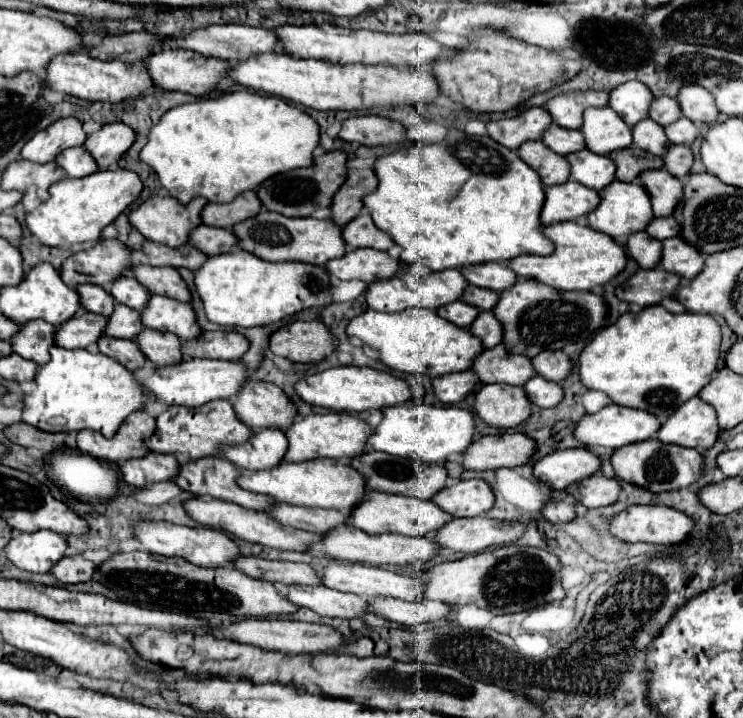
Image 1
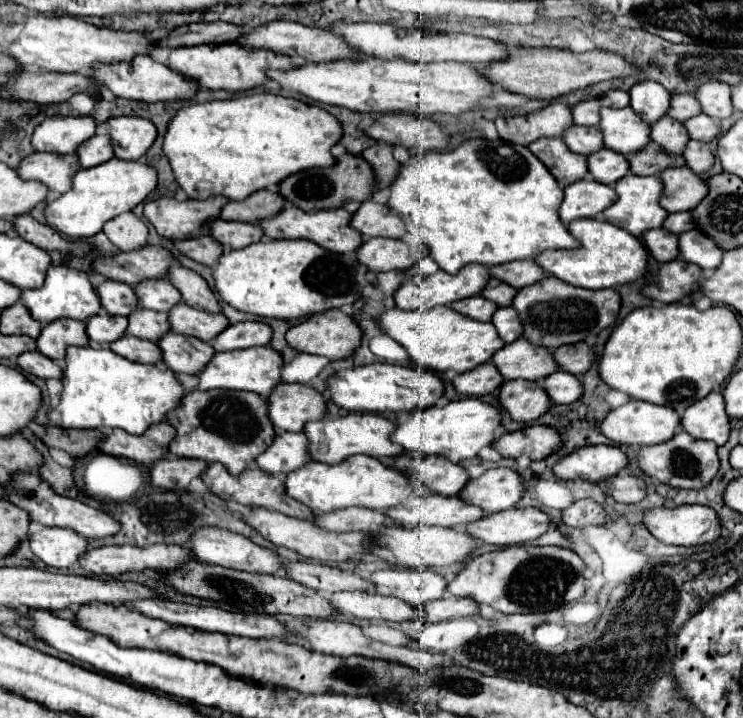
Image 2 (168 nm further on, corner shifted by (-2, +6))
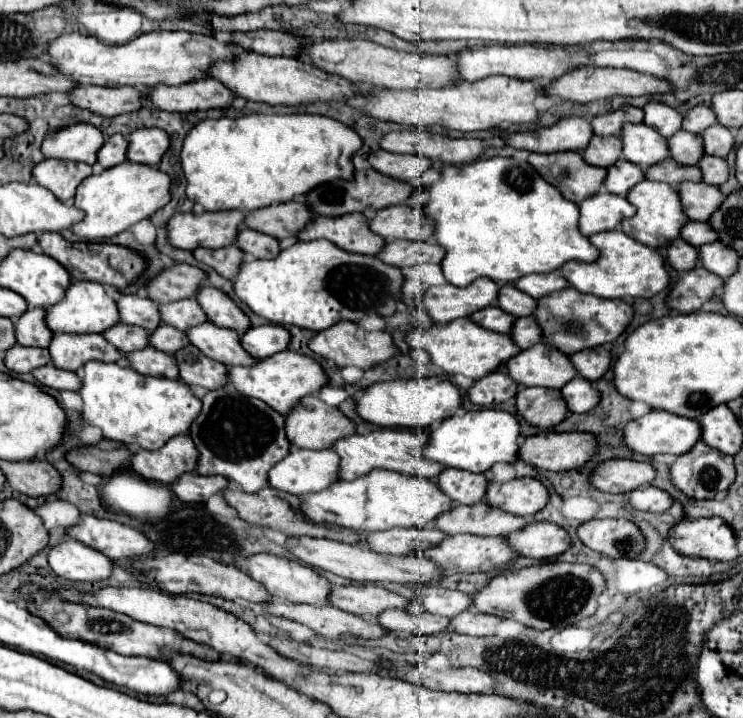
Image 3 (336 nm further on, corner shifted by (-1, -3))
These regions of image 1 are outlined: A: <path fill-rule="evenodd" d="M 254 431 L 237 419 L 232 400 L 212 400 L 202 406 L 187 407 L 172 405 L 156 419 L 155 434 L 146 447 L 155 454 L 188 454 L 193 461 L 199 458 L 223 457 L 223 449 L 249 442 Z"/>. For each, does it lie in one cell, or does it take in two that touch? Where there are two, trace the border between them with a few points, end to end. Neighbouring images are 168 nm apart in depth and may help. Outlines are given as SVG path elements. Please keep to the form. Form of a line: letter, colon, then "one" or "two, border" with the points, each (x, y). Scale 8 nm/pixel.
A: one

